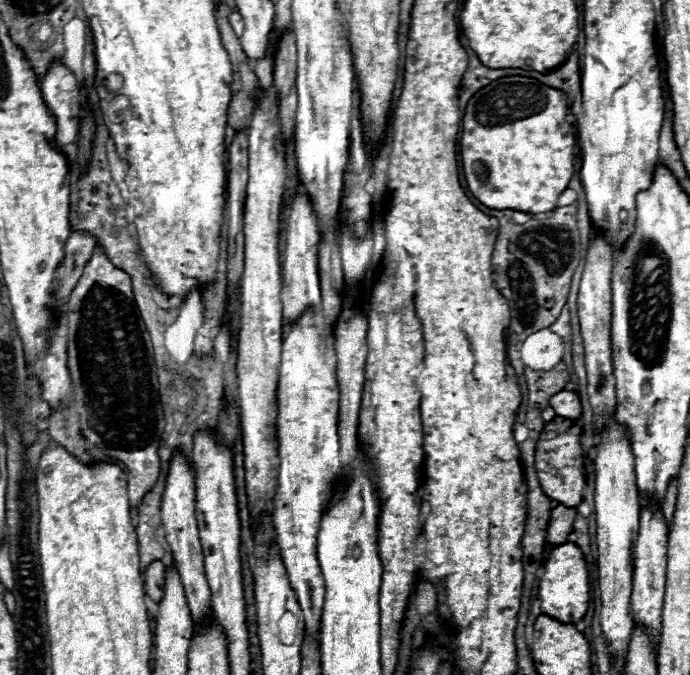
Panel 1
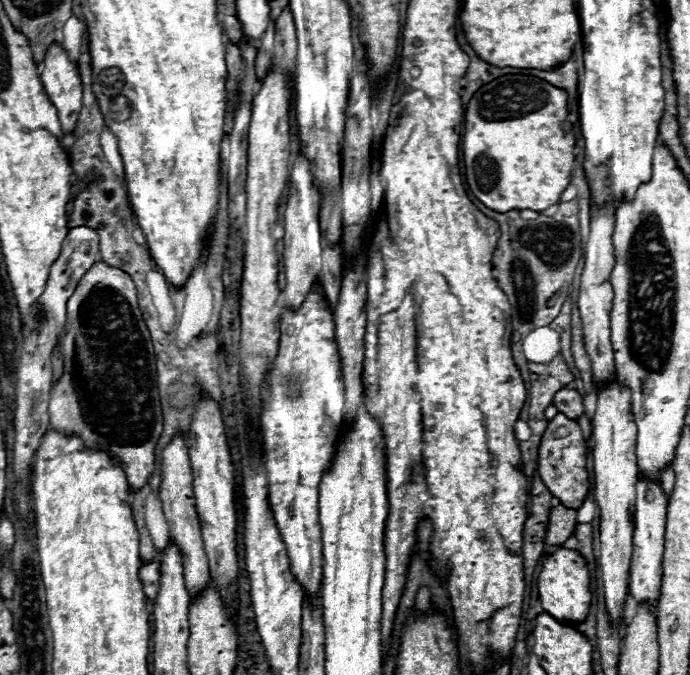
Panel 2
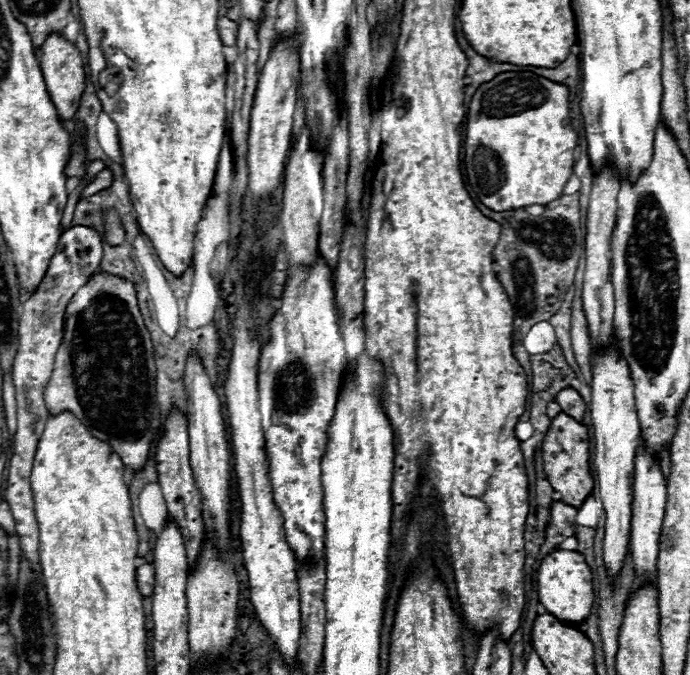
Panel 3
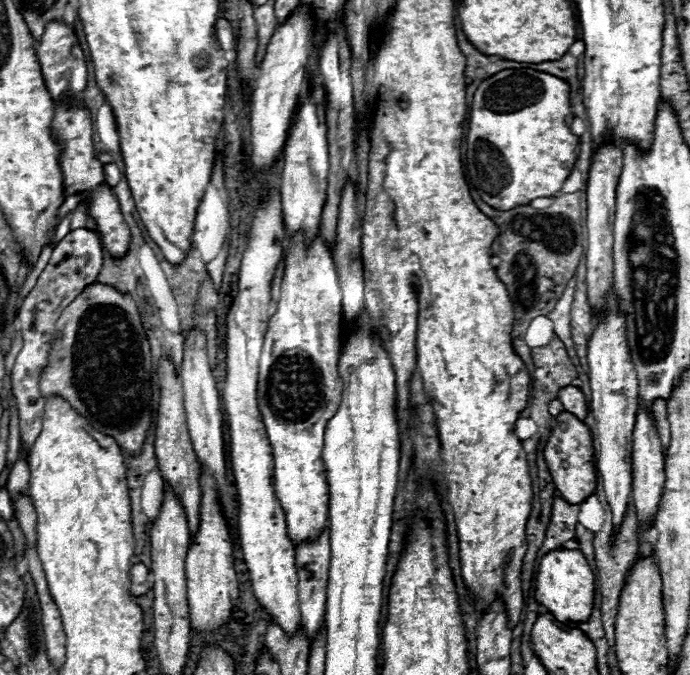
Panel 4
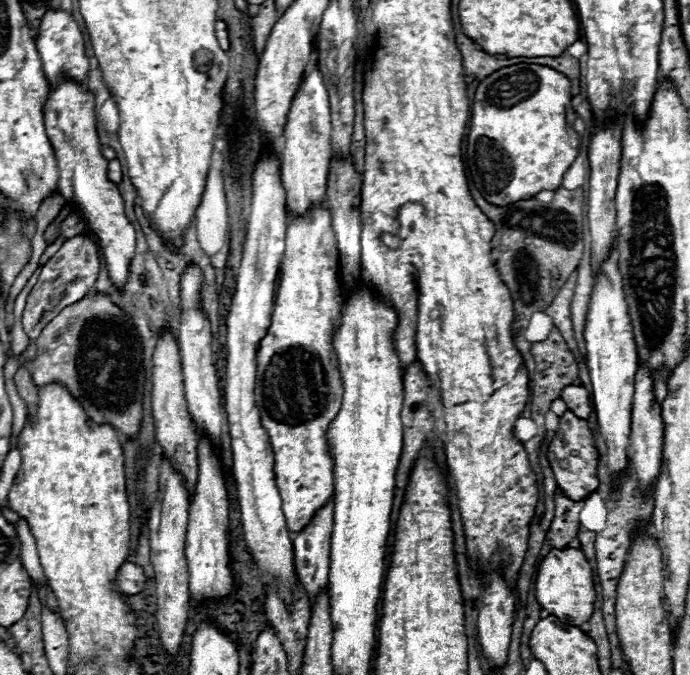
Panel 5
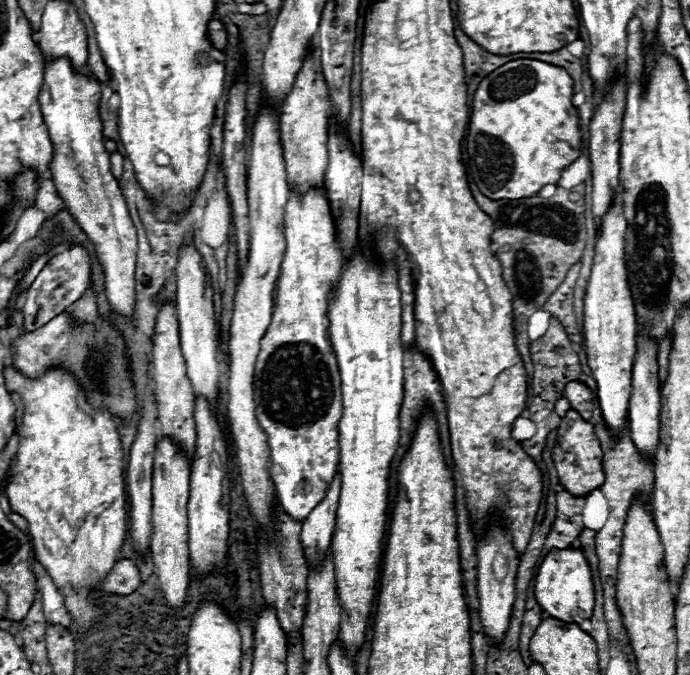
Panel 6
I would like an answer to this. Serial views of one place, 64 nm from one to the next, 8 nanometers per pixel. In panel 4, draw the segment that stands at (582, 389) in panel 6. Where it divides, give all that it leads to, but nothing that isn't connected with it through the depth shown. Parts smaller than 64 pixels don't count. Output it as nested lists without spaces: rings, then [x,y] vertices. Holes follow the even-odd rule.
[[[566,386],[566,390],[560,390],[558,392],[558,400],[562,402],[564,410],[574,414],[578,420],[584,420],[586,414],[588,414],[588,404],[586,404],[586,398],[584,394],[580,392],[580,388],[576,386]]]

